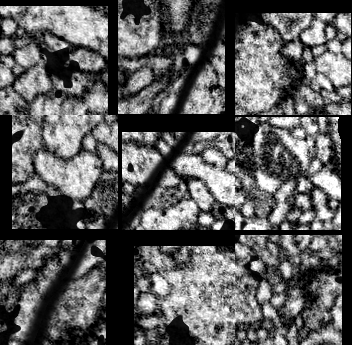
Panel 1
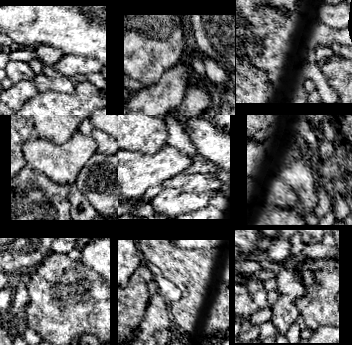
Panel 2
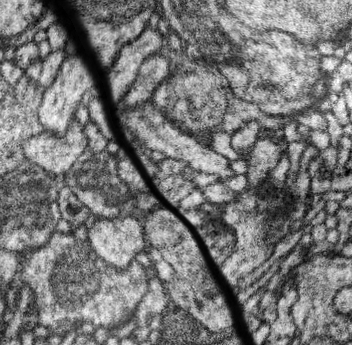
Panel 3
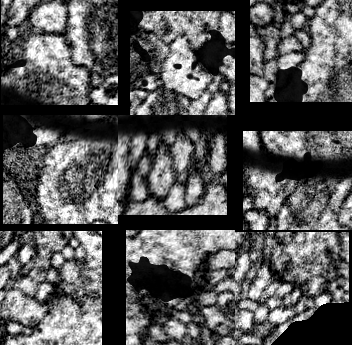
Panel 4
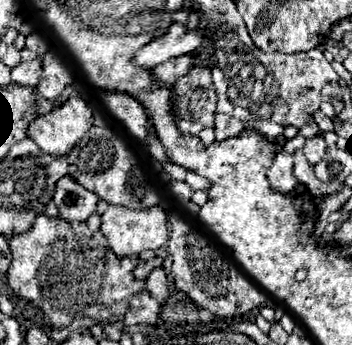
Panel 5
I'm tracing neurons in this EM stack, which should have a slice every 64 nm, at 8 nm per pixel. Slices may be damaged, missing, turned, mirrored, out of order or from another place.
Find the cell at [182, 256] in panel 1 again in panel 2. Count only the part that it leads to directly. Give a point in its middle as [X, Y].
[170, 202]

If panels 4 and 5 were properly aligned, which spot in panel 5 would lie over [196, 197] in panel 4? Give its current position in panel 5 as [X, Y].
[213, 182]

